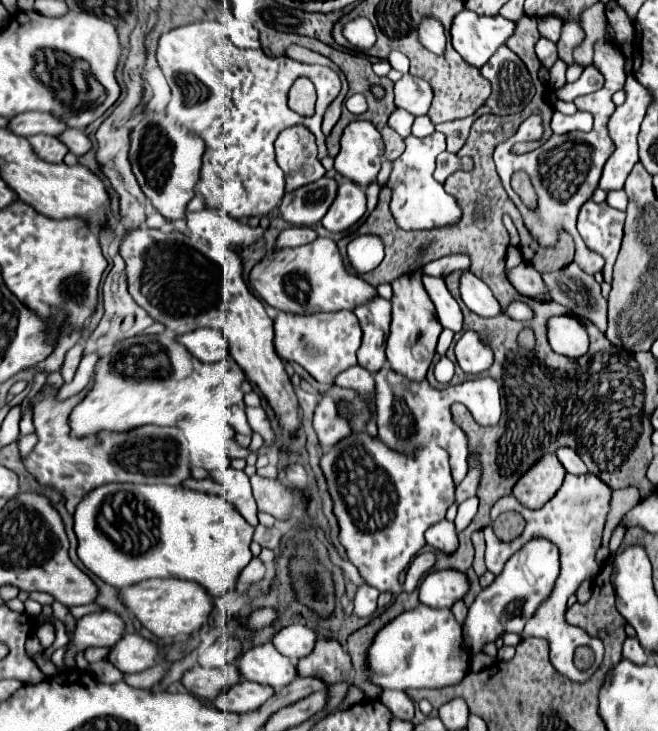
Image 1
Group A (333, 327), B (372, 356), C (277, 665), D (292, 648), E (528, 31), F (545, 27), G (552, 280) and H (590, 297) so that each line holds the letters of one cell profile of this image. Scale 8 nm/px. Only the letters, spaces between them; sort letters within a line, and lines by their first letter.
A
B
C
D
E
F
G H

